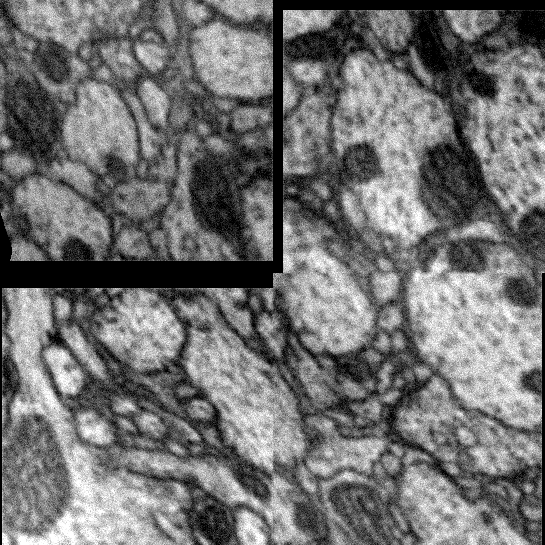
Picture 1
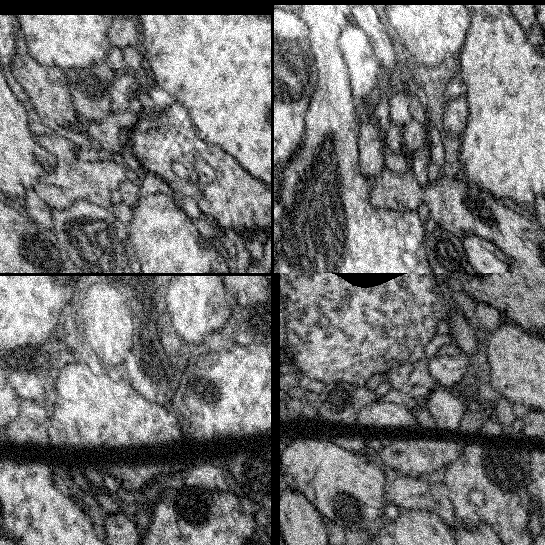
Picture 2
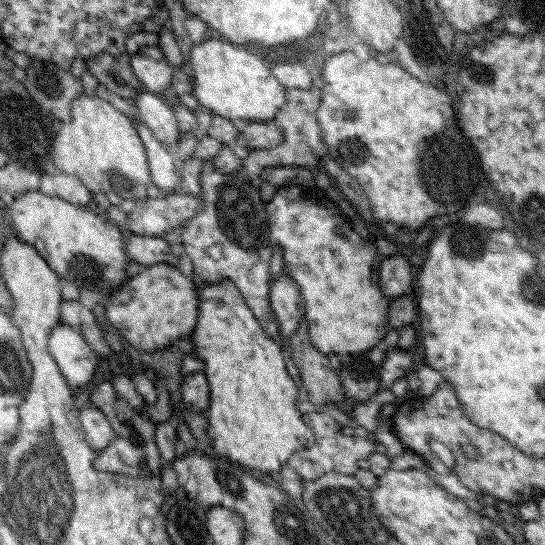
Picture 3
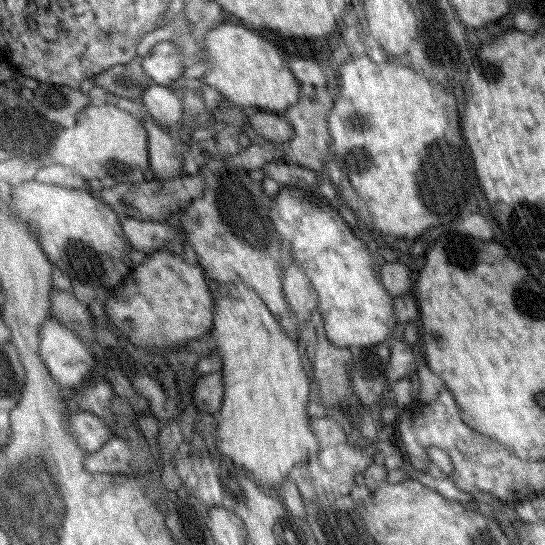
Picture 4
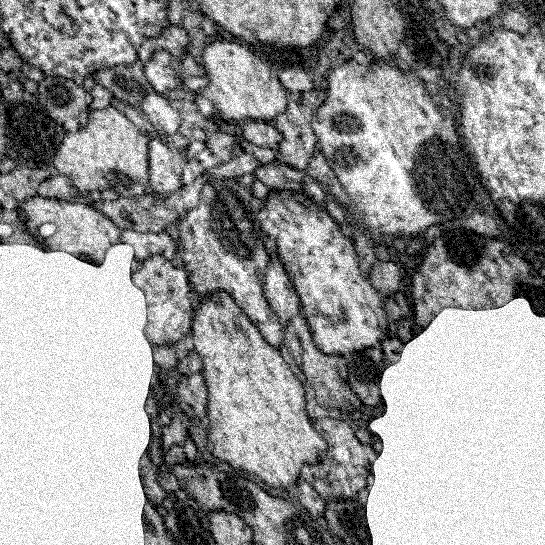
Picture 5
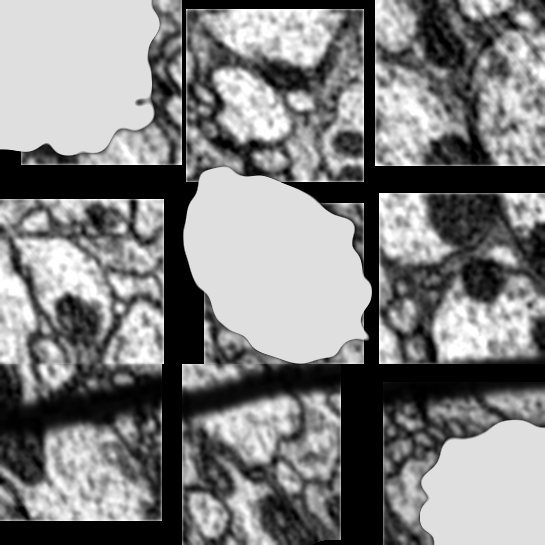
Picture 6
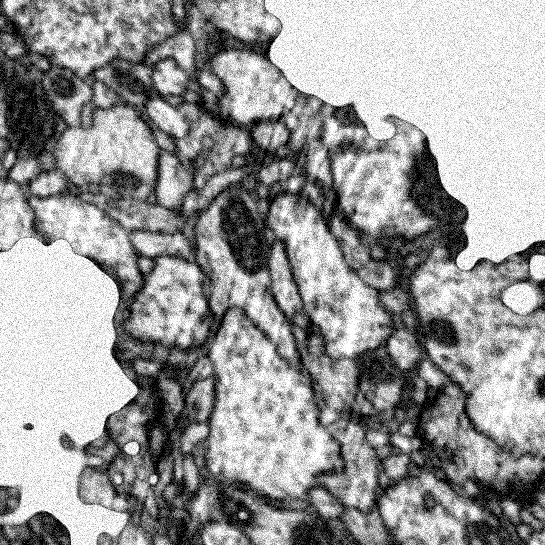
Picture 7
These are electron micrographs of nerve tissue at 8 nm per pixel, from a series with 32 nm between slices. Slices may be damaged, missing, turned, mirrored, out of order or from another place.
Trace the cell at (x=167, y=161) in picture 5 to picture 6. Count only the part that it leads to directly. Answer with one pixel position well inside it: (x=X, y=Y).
(x=151, y=213)

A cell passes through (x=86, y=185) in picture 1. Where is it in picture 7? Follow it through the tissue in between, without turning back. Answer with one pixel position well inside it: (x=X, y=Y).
(x=50, y=184)

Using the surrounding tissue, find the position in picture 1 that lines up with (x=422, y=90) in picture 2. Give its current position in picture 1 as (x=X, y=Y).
(x=147, y=390)

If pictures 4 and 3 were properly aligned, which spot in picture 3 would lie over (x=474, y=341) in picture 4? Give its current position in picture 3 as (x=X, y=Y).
(x=478, y=334)

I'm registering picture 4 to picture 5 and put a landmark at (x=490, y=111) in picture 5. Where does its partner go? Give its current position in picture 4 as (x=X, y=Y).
(x=494, y=112)

